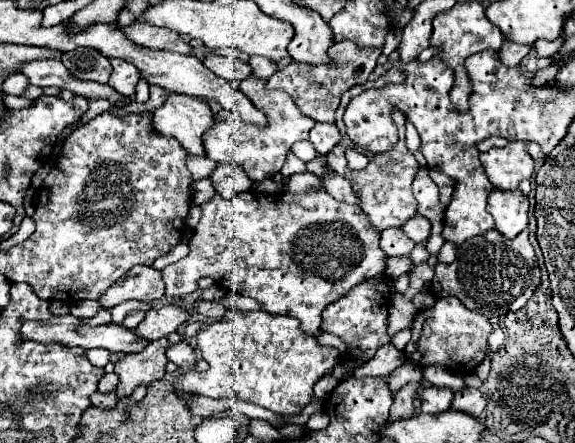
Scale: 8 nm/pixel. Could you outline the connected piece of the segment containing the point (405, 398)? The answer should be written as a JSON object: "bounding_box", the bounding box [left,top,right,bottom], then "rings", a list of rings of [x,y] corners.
{"bounding_box":[390,383,422,419],"rings":[[[406,383],[400,391],[394,393],[394,405],[390,409],[392,419],[414,415],[414,395],[418,389],[422,389],[422,383]]]}

